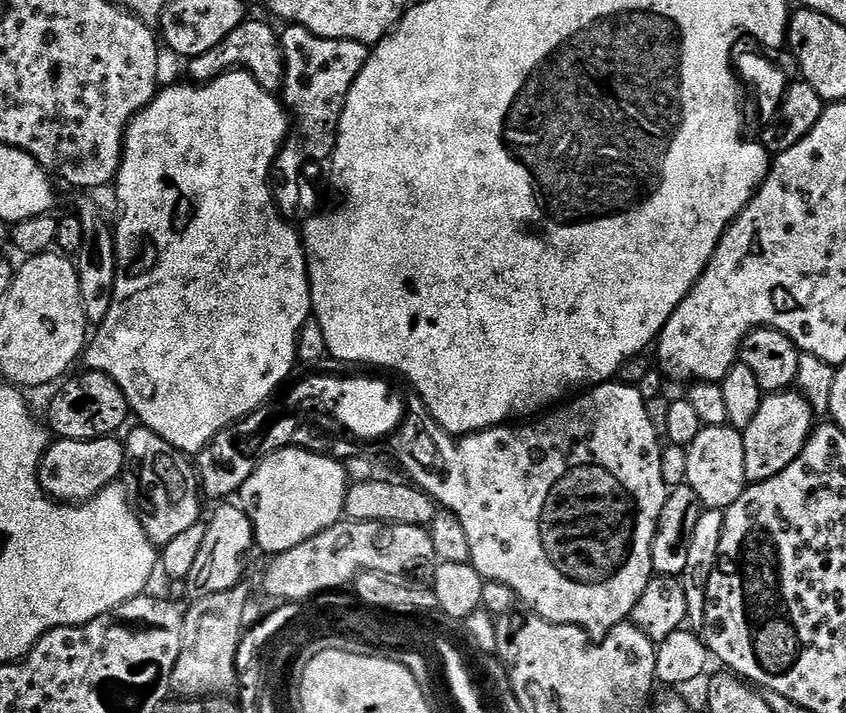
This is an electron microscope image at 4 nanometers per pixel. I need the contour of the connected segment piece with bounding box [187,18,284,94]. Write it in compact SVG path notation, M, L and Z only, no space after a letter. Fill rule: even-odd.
M246 18L214 50L206 50L206 54L198 54L187 61L189 81L208 84L216 80L223 72L247 70L268 92L276 94L284 83L284 55L280 49L280 37L277 29L272 29L264 20Z

